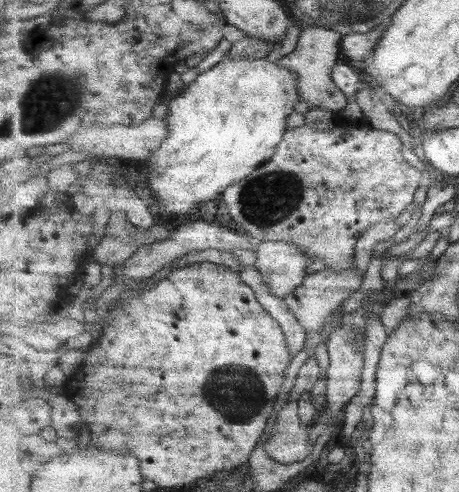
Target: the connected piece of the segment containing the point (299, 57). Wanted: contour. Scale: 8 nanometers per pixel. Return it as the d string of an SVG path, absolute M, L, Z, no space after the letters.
M316 24L303 26L296 50L279 62L282 67L292 69L300 75L298 89L302 95L302 103L312 105L312 108L328 108L337 115L348 107L348 97L342 93L342 89L338 89L338 85L332 79L332 69L338 65L340 53L343 53L343 36L332 28Z

